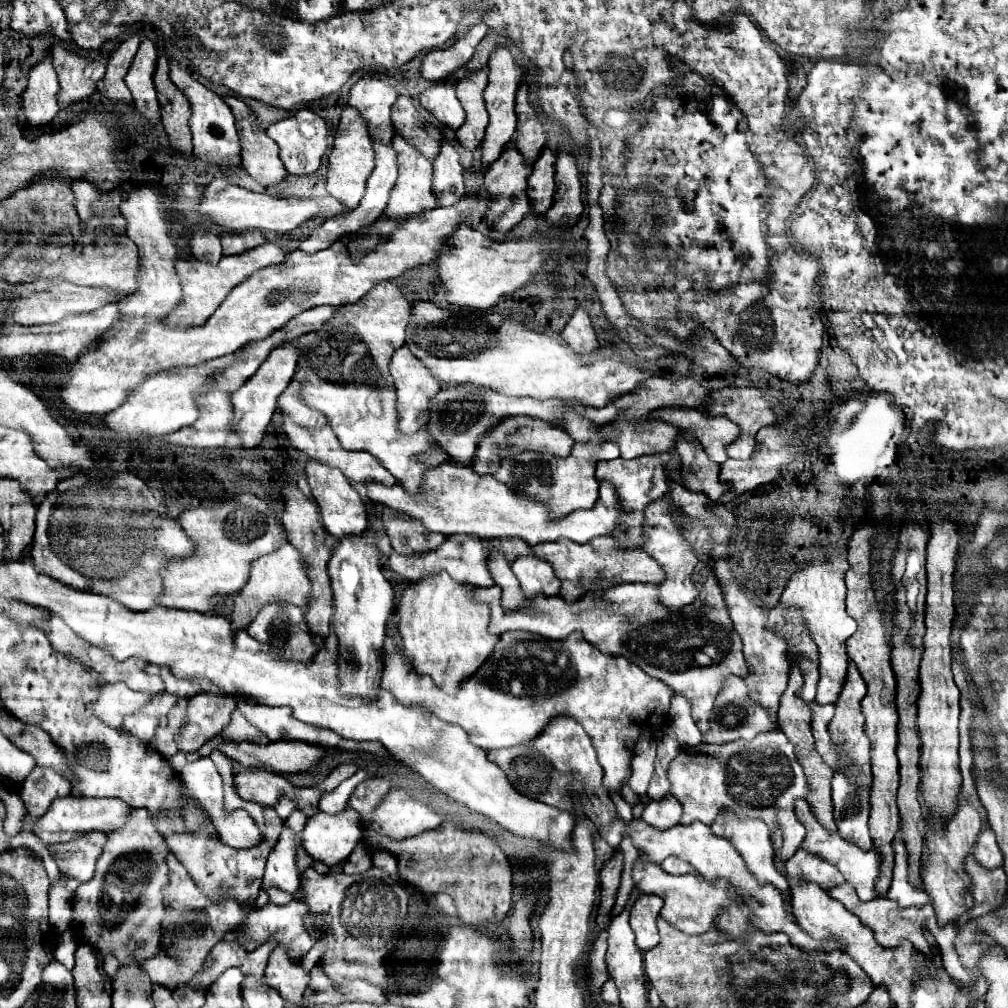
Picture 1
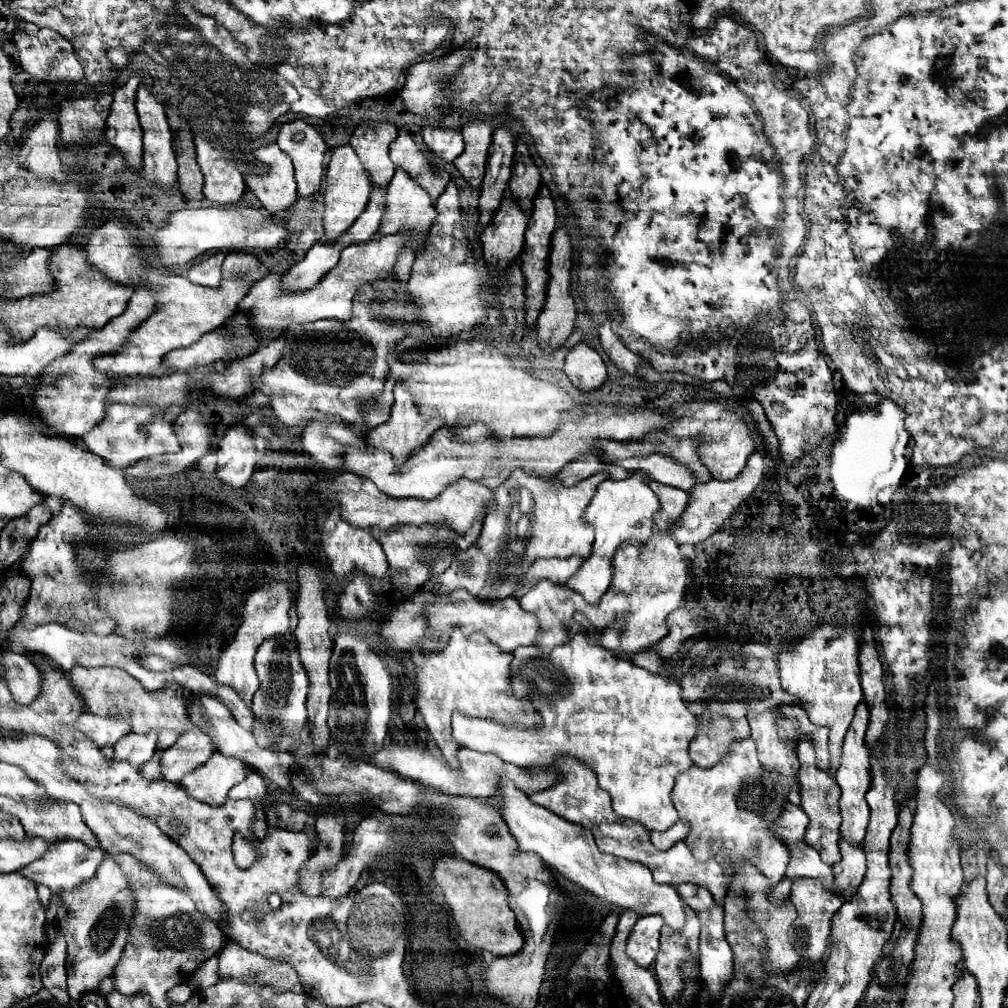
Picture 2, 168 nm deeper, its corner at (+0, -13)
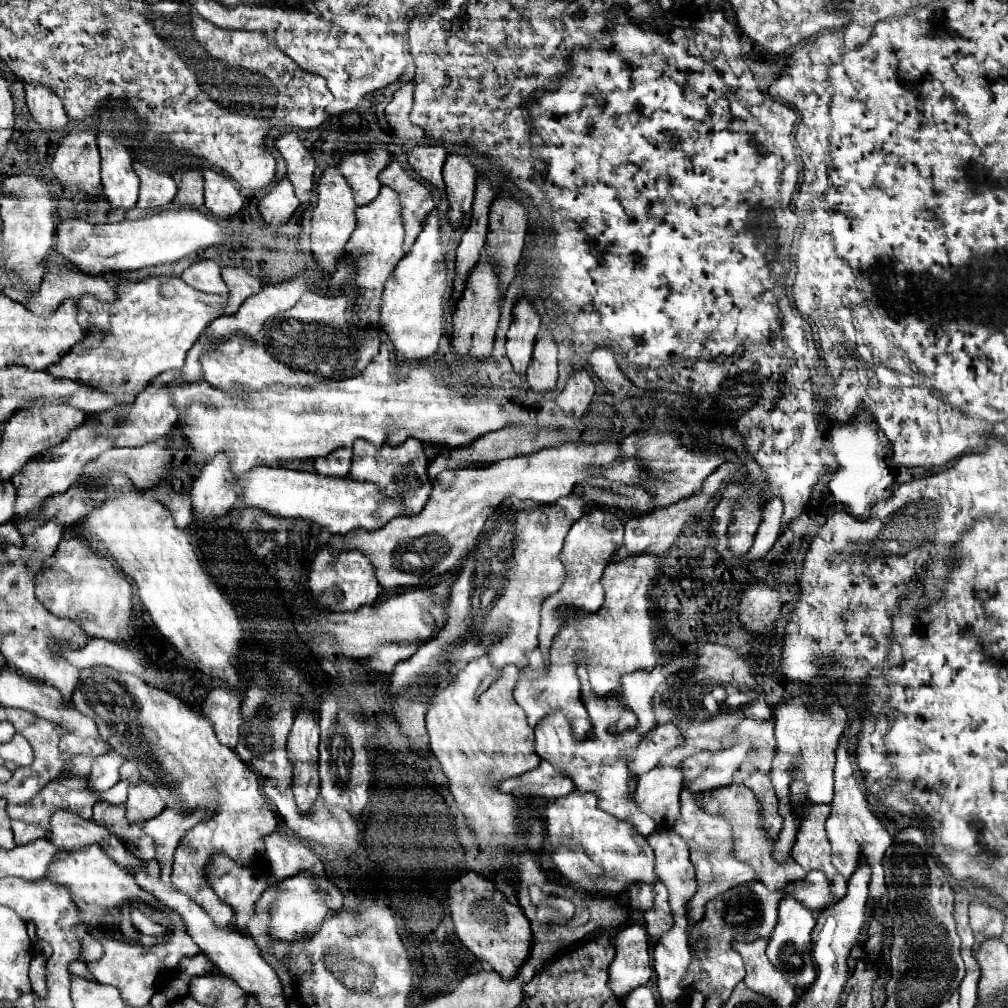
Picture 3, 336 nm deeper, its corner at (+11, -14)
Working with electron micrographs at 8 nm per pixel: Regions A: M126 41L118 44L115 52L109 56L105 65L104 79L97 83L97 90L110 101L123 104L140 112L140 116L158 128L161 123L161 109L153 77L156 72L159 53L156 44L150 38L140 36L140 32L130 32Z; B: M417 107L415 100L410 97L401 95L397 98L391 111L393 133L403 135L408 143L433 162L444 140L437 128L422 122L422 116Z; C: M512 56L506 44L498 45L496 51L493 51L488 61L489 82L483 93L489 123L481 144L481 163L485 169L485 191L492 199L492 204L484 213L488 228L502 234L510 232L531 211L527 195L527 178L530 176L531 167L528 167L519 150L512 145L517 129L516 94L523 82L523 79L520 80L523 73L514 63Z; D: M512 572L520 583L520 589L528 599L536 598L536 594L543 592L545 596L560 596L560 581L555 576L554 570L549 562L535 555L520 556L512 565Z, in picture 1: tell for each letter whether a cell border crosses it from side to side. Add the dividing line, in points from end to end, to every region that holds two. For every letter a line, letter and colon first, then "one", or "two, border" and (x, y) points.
A: two, border (143, 38), (124, 77), (124, 83), (131, 95), (133, 106)
B: one
C: two, border (511, 145), (507, 146), (485, 169)
D: one

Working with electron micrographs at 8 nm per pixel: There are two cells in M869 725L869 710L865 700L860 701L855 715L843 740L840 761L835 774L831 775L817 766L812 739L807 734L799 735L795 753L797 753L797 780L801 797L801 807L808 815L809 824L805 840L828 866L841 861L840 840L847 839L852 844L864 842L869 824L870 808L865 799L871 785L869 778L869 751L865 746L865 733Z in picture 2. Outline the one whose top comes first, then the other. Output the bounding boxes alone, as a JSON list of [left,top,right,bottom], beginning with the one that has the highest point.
[[833,700,871,844],[795,734,842,866]]

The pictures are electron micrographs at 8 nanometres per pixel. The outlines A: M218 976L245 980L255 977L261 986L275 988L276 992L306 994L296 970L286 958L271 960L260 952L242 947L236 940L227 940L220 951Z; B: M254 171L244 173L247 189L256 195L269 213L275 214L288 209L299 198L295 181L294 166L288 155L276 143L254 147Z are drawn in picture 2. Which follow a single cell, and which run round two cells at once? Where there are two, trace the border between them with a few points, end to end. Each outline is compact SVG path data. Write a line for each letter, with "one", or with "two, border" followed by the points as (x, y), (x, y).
A: one
B: one

